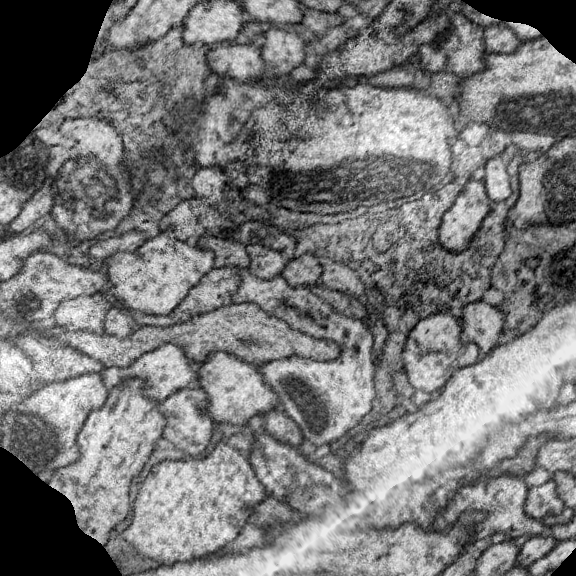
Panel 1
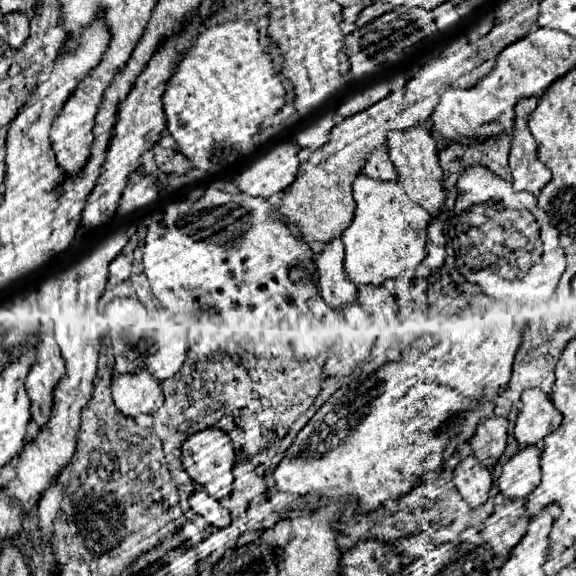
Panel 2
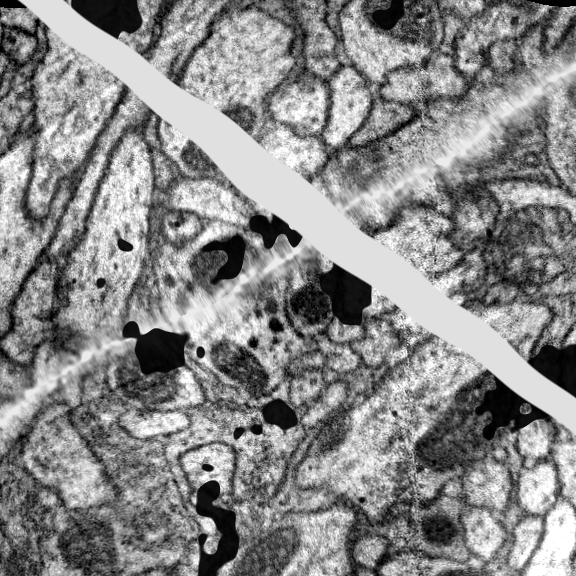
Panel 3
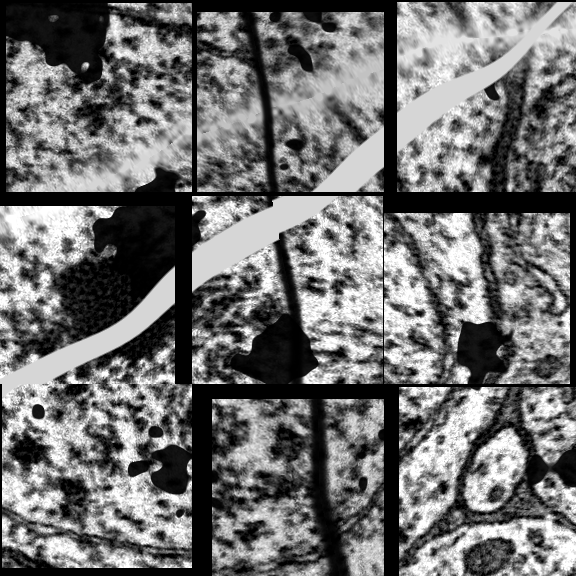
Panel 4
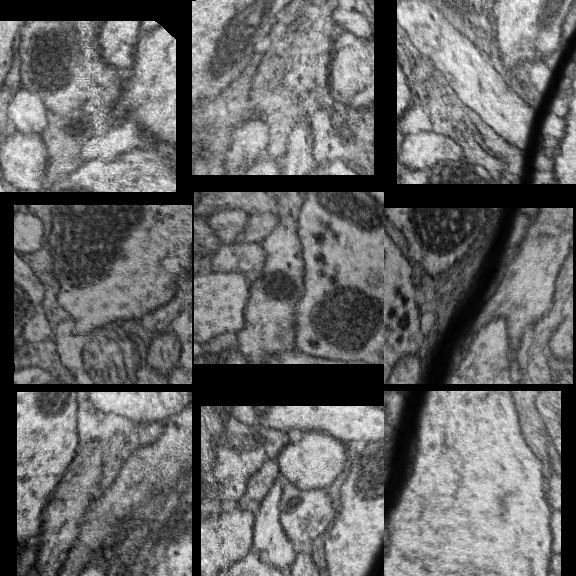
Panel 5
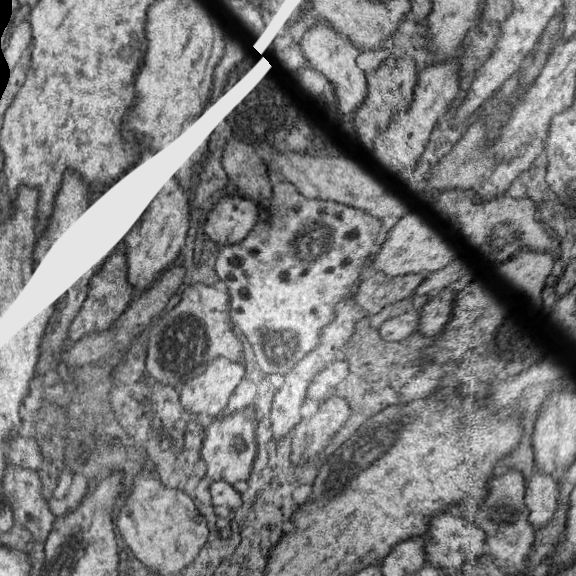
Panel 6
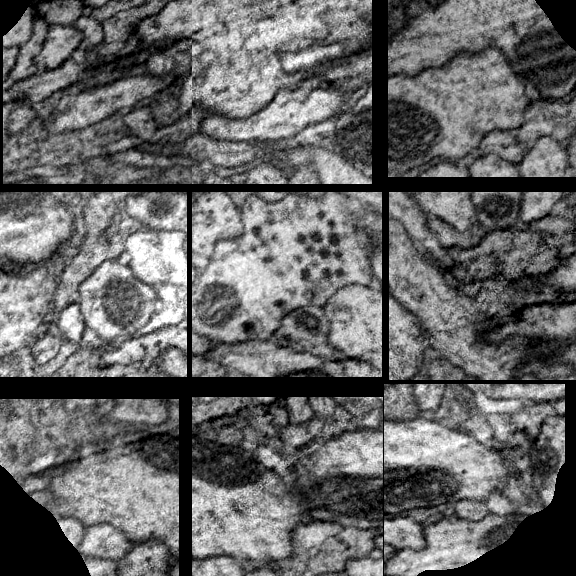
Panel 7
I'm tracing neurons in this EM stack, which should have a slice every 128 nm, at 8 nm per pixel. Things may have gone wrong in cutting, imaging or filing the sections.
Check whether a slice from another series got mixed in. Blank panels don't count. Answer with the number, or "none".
4

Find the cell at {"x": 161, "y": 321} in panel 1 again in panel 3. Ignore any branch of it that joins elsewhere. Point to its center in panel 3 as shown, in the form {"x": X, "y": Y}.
{"x": 343, "y": 329}

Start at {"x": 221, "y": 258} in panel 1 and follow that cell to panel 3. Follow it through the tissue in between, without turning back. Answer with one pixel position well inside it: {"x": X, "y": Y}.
{"x": 380, "y": 337}

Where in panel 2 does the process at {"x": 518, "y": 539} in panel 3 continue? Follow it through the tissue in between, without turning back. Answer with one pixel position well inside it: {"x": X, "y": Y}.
{"x": 510, "y": 521}

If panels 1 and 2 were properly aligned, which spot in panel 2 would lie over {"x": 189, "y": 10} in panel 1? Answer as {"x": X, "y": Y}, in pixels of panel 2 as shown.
{"x": 554, "y": 430}

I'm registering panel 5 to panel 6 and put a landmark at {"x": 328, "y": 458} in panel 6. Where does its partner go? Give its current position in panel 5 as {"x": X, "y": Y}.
{"x": 239, "y": 70}

